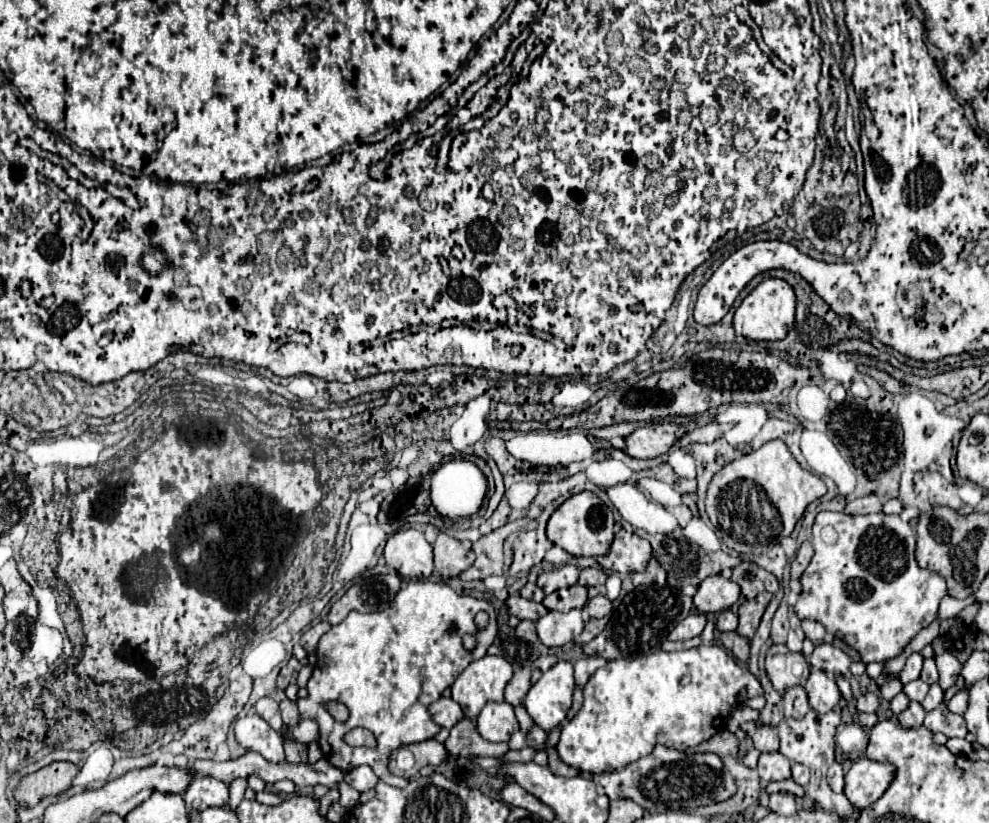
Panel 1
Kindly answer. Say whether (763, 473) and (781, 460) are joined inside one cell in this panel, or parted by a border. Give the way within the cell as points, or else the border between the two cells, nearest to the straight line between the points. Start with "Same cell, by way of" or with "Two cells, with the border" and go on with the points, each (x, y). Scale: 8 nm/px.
Same cell, by way of (772, 465)

